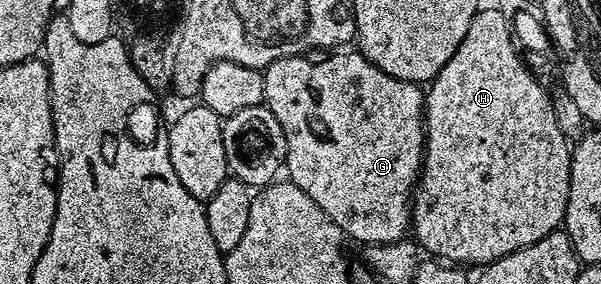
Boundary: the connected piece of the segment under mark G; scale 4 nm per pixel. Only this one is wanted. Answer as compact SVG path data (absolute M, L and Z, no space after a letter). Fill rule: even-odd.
M333 52L322 62L312 62L309 56L294 56L292 58L280 58L265 67L263 73L265 78L264 105L279 120L283 128L283 136L287 140L287 156L285 157L284 169L287 171L288 181L293 182L307 195L323 208L335 222L346 239L361 242L360 244L372 244L375 246L386 246L389 242L399 242L406 237L411 226L411 195L413 187L421 172L421 163L425 152L425 94L422 87L415 82L404 82L395 76L387 76L377 66L373 66L360 52L345 54L349 52Z

